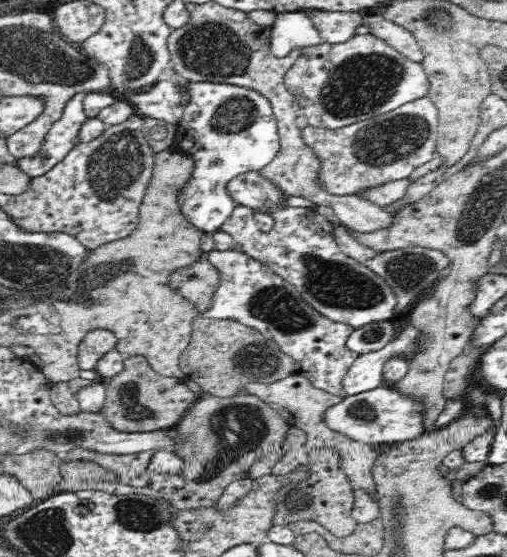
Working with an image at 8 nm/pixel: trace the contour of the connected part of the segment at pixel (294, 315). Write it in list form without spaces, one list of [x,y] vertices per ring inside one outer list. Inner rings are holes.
[[[233,247],[231,250],[211,250],[208,252],[209,262],[219,271],[219,286],[211,298],[209,310],[205,310],[201,317],[208,319],[233,319],[241,324],[259,330],[264,337],[271,338],[279,349],[291,356],[295,362],[295,373],[304,374],[315,387],[323,389],[328,393],[341,398],[348,394],[342,389],[342,382],[346,372],[351,368],[353,362],[360,356],[347,348],[346,340],[351,336],[355,328],[344,322],[333,322],[330,318],[323,316],[310,304],[307,304],[301,293],[281,276],[275,274],[271,268],[262,262],[249,257]]]

